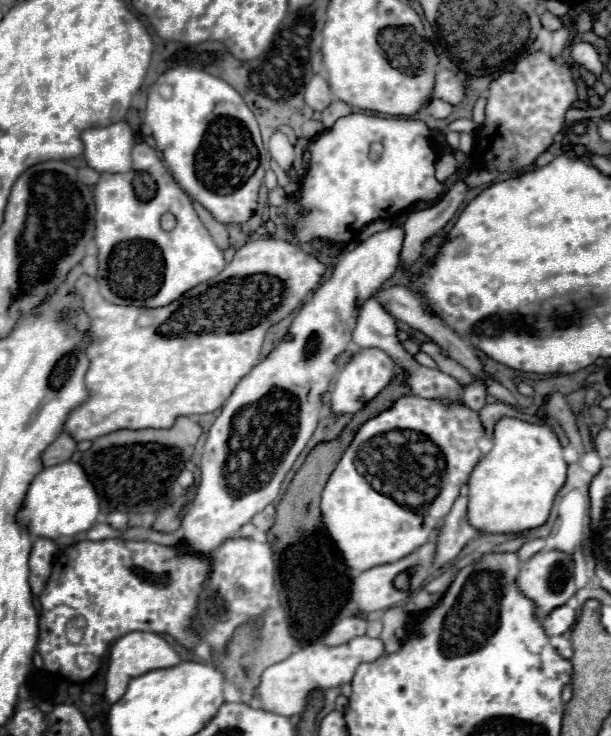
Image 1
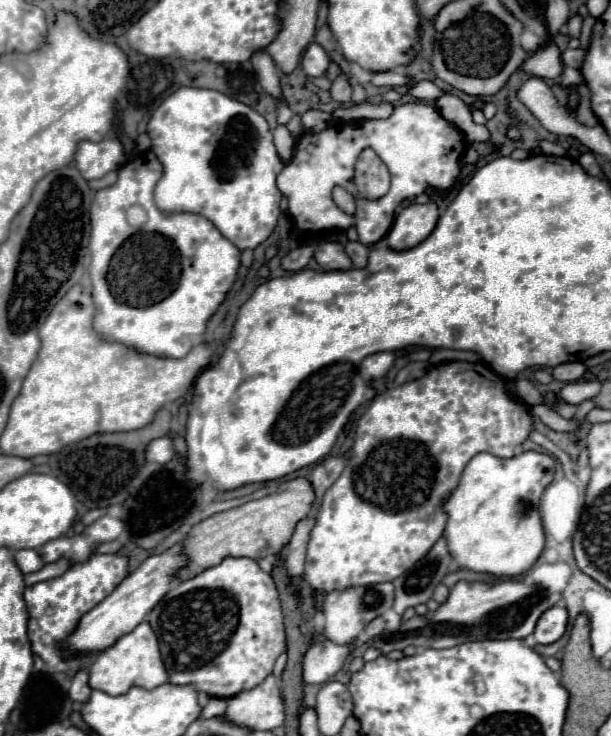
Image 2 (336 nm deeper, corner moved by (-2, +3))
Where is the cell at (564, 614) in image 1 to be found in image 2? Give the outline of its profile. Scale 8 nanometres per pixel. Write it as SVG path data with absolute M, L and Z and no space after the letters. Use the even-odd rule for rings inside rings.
M551 607L539 617L533 637L541 645L551 645L565 633L565 629L567 629L567 609Z

